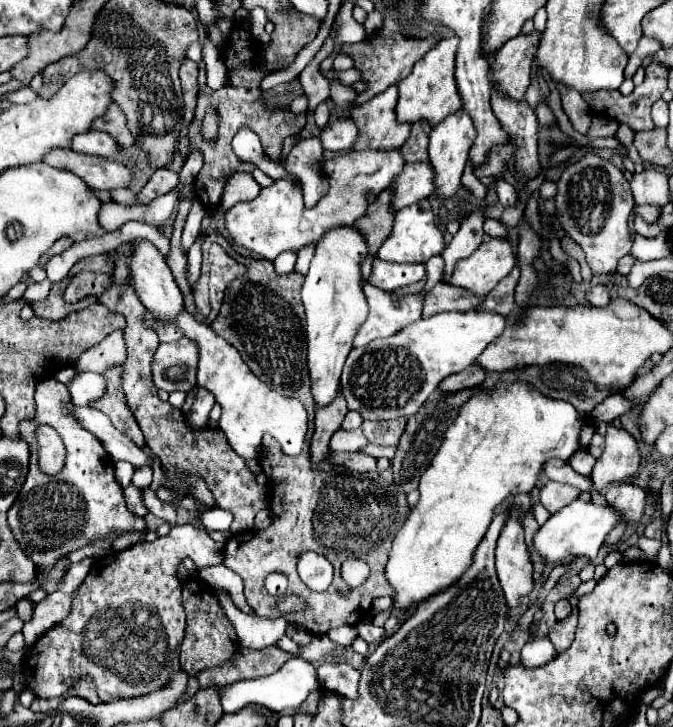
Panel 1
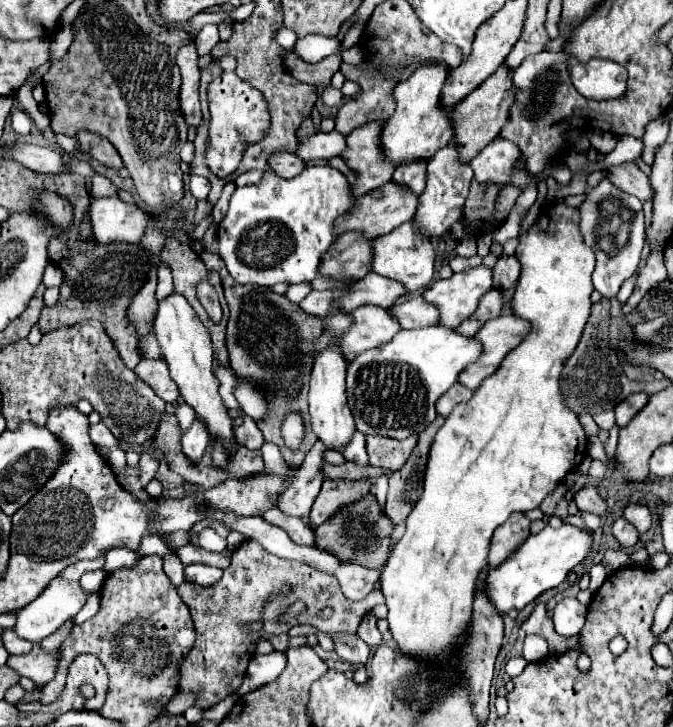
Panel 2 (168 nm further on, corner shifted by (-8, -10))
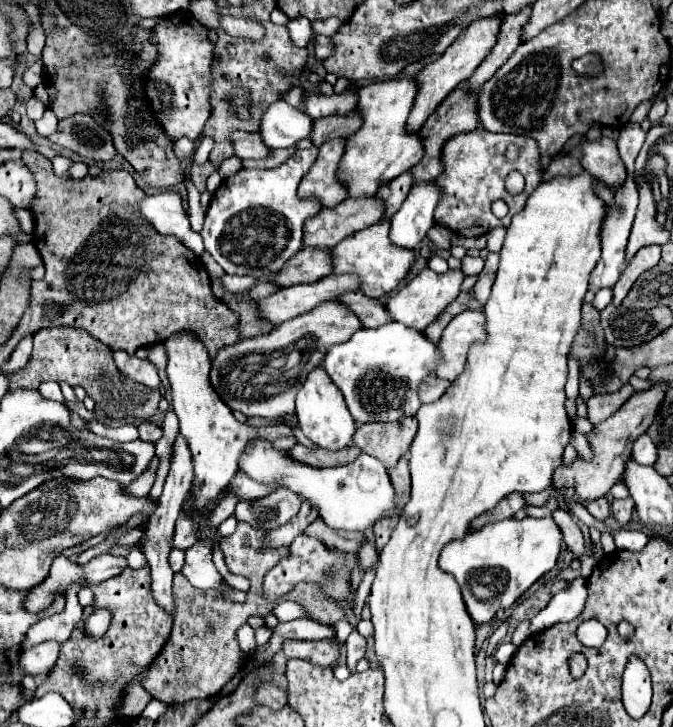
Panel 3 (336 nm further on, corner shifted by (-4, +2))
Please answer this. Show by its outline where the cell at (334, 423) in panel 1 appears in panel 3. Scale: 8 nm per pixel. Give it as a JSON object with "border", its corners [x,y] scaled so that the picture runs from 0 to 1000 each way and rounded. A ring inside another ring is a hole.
{"border":[[[413,671],[386,688],[357,688],[351,693],[348,710],[351,715],[368,718],[377,726],[389,726],[398,732],[440,710],[446,702],[446,691],[446,680],[434,677],[431,671]]]}

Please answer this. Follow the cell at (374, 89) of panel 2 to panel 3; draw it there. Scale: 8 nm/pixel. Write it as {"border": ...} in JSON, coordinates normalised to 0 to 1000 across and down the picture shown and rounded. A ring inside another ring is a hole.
{"border":[[[520,151],[517,157],[508,160],[484,160],[484,162],[473,162],[467,165],[467,187],[461,187],[467,193],[467,201],[478,201],[484,193],[490,190],[502,190],[502,187],[523,187],[535,173],[538,173],[538,160],[532,151]]]}

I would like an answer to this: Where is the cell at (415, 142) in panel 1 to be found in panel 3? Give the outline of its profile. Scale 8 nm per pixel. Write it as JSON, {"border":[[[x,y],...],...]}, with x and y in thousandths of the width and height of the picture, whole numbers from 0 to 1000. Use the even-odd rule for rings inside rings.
{"border":[[[600,237],[597,242],[568,253],[562,259],[562,272],[568,272],[574,278],[574,297],[571,303],[579,303],[585,297],[585,292],[597,283],[606,261],[612,259],[615,253],[615,245],[612,245],[612,237]]]}

